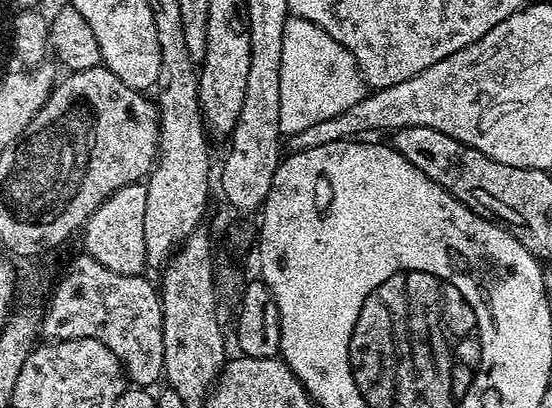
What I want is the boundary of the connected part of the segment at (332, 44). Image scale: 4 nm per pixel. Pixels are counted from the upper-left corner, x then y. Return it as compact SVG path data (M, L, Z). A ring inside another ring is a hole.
M291 17L283 25L283 57L285 58L285 111L279 109L282 136L288 137L303 129L316 125L318 121L327 121L331 117L343 113L343 109L351 109L355 101L367 94L367 84L361 75L355 57L331 33L319 29L306 19ZM309 63L317 63L317 75L309 71ZM301 67L301 71L297 71ZM309 71L309 75L305 75Z

